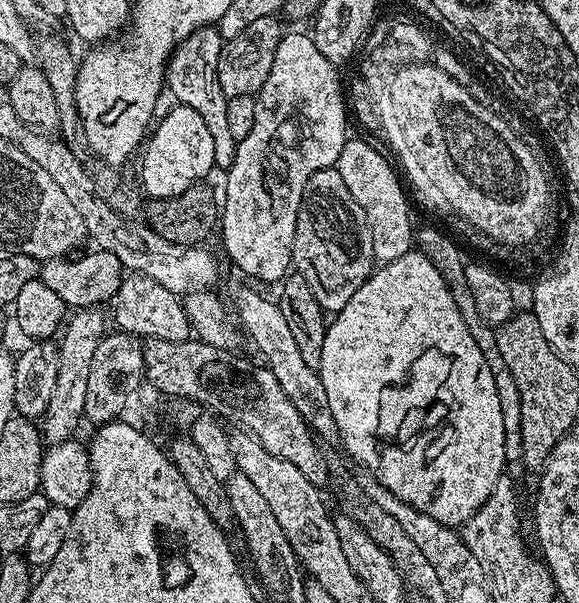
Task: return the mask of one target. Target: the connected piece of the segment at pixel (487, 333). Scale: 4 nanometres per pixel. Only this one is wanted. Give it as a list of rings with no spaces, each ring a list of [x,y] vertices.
[[[420,230],[414,234],[414,242],[420,253],[438,268],[442,274],[442,280],[450,288],[454,296],[454,304],[458,304],[458,312],[462,320],[466,320],[466,328],[470,328],[470,336],[478,344],[478,349],[482,351],[482,360],[486,360],[486,368],[490,368],[490,376],[494,376],[494,388],[498,388],[498,404],[502,404],[502,428],[504,429],[504,447],[506,448],[506,459],[509,463],[519,463],[522,459],[522,396],[518,396],[518,384],[514,384],[514,372],[506,365],[506,359],[502,357],[502,351],[498,348],[496,330],[482,320],[478,312],[478,304],[474,304],[474,292],[466,284],[466,259],[460,255],[460,250],[456,247],[456,242],[452,238],[447,238],[440,230]]]

